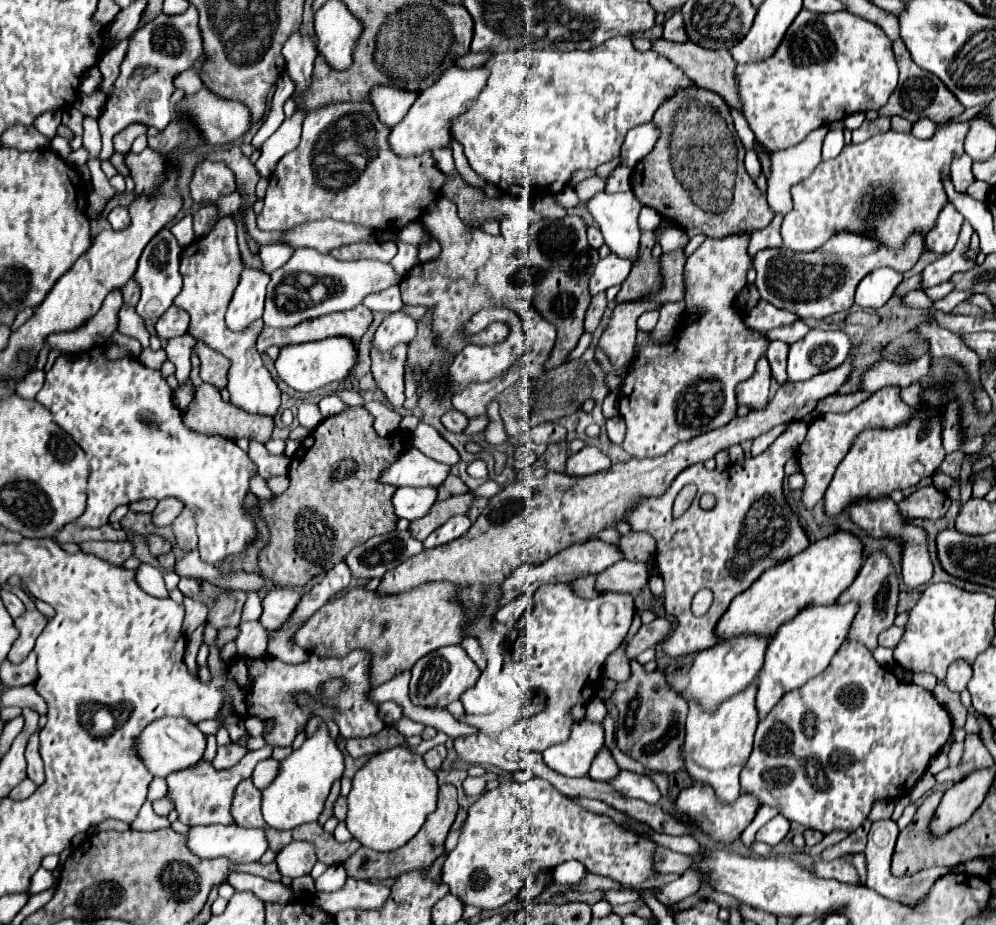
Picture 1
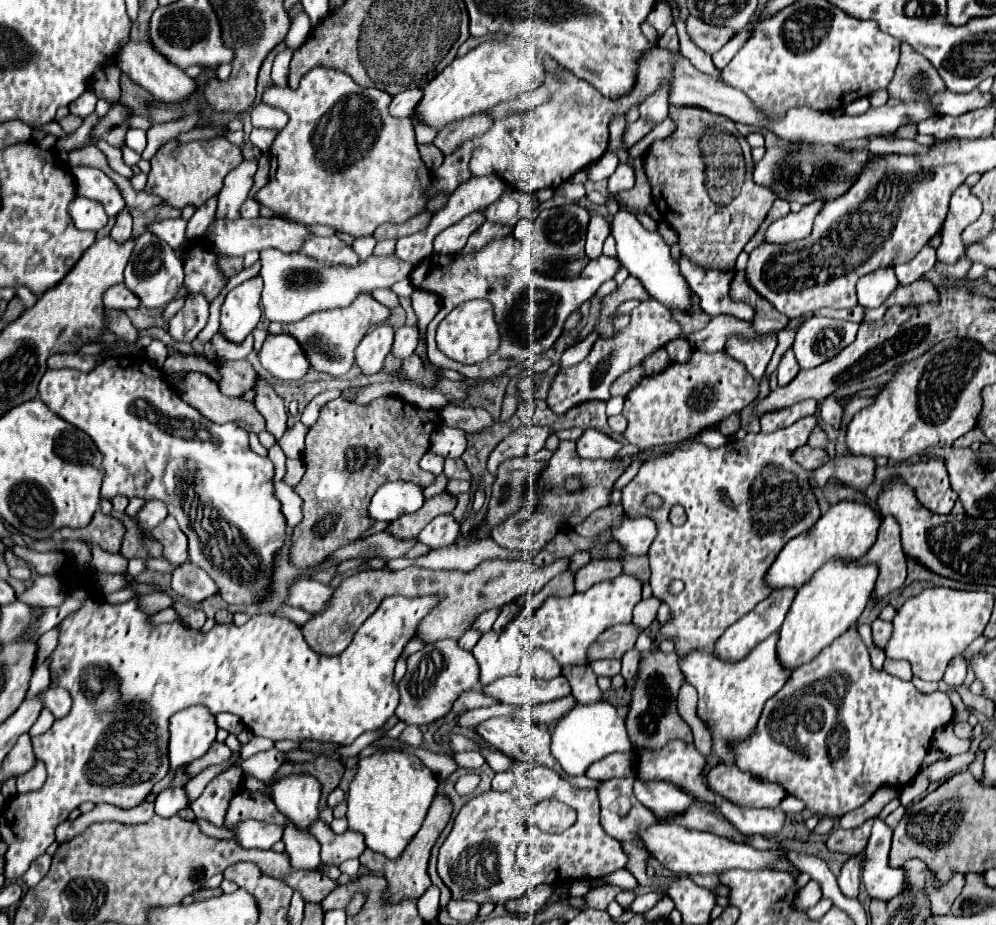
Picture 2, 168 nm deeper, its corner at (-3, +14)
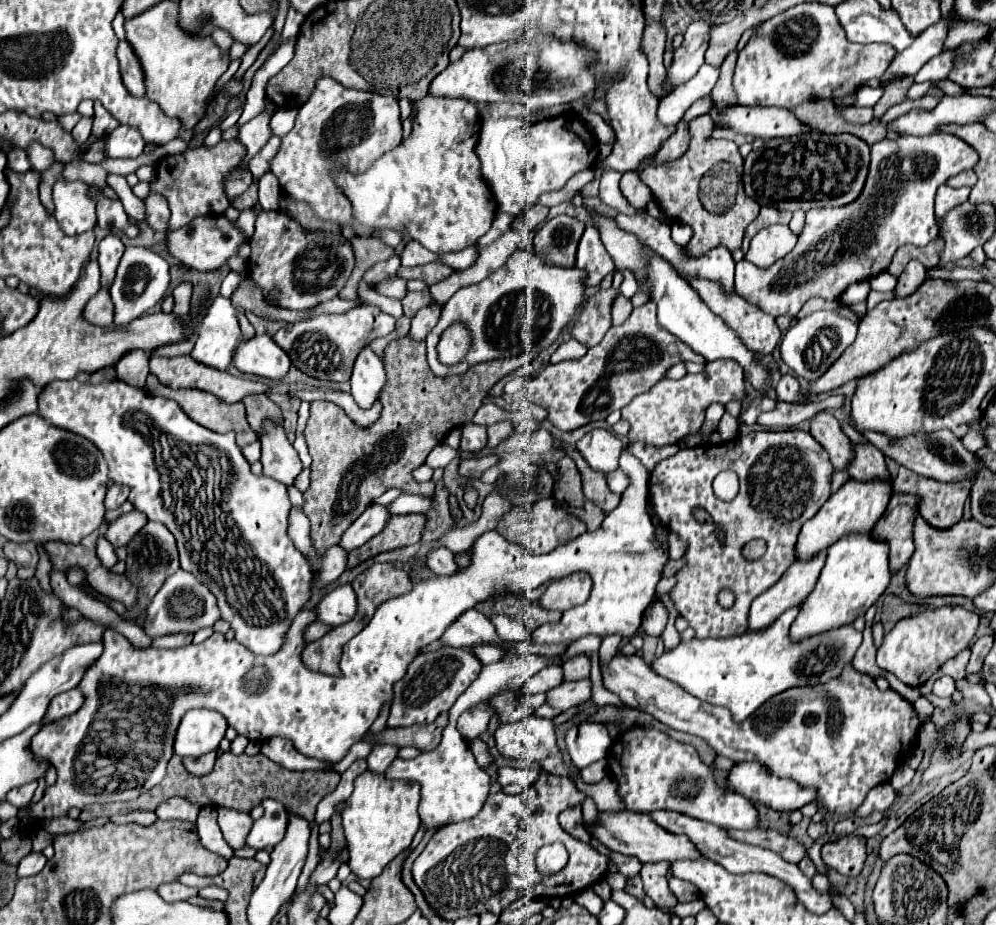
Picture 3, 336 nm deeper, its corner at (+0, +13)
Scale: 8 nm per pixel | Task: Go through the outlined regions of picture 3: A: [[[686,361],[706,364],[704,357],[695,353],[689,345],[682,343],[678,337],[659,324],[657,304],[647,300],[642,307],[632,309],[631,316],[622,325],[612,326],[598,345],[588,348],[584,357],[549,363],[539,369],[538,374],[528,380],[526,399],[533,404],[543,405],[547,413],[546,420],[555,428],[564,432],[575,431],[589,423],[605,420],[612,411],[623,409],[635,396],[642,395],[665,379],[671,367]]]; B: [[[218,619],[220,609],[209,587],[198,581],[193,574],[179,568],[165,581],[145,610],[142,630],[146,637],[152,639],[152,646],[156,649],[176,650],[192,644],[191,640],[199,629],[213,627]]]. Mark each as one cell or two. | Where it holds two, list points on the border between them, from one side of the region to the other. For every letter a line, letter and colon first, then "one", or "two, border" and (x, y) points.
A: one
B: two, border (193, 634), (185, 632), (168, 634), (158, 636), (152, 640)

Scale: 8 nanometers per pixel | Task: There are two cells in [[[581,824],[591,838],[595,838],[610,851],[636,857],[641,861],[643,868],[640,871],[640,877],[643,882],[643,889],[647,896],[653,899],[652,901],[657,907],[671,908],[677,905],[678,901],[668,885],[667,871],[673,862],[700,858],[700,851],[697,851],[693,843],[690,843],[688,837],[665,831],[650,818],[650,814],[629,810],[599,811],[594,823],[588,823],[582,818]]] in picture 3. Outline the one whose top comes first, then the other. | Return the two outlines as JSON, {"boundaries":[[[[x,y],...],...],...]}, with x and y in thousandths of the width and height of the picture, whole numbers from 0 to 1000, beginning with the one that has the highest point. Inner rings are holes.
{"boundaries":[[[[632,876],[601,877],[599,886],[596,890],[590,890],[584,884],[583,891],[593,906],[597,906],[612,920],[639,926],[645,934],[667,931],[676,933],[688,929],[703,928],[703,920],[700,920],[696,911],[693,911],[691,905],[668,898],[653,884],[653,880],[639,879]]],[[[669,931],[649,933],[643,942],[648,965],[662,982],[674,982],[681,976],[670,951],[670,942],[674,938],[674,934]]]]}

